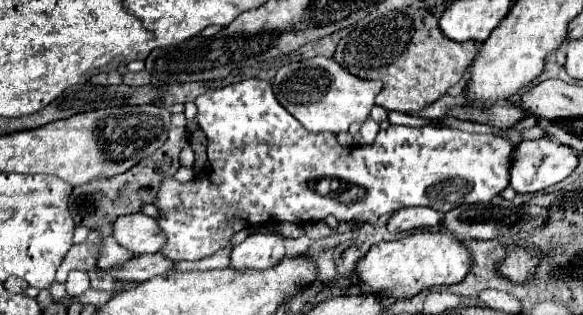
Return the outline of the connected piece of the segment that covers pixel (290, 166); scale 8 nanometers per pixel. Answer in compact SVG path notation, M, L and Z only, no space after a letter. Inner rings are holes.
M247 79L241 83L233 83L221 89L209 89L207 93L199 95L195 99L197 103L197 119L201 129L205 131L207 139L209 139L209 147L207 147L207 155L209 155L209 163L211 163L211 173L201 175L199 179L193 179L191 183L183 185L177 183L175 179L165 179L161 183L159 195L157 195L157 207L163 209L163 217L159 219L159 225L163 229L163 233L167 235L167 245L163 247L163 253L173 259L173 261L197 261L203 259L219 249L223 249L229 241L229 237L249 225L259 225L259 223L267 223L267 221L291 221L291 223L299 223L305 225L309 221L321 221L327 215L335 215L337 221L371 221L377 219L385 213L395 213L403 207L433 207L439 213L447 213L459 205L471 205L471 203L489 203L493 197L497 197L505 187L509 187L509 167L511 167L511 155L515 155L515 145L511 145L507 139L497 137L497 135L475 135L475 133L465 133L465 131L455 131L455 129L437 129L437 127L401 127L401 125L391 125L387 131L379 131L377 139L373 145L367 147L341 147L335 139L335 135L331 133L309 133L305 127L299 127L299 121L291 119L291 115L287 115L287 111L283 111L283 107L279 107L279 101L273 95L271 83L269 81L261 81L261 79ZM321 181L329 181L329 191L319 191Z

